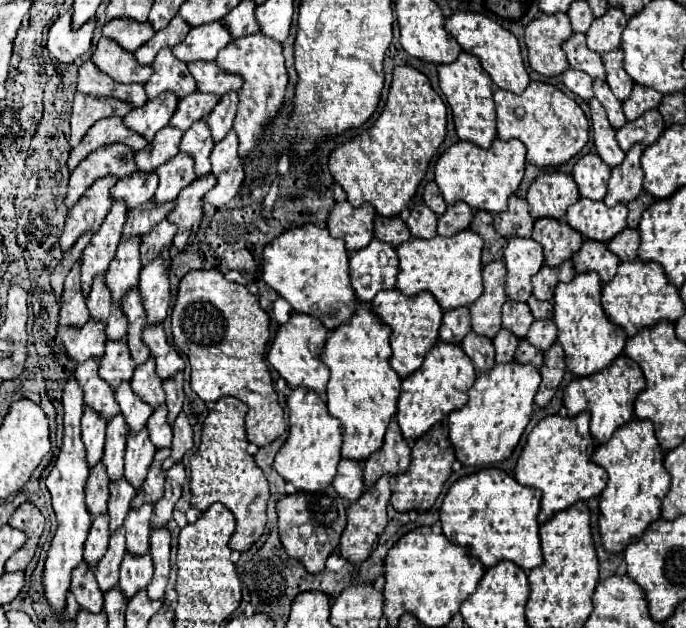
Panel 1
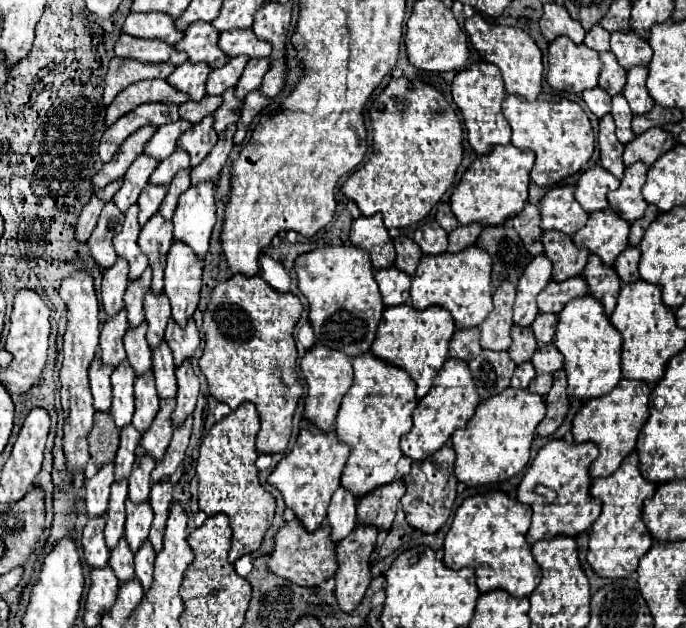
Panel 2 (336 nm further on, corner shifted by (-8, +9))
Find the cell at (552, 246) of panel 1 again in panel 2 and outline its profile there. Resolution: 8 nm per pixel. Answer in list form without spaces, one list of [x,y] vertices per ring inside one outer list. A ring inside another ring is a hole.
[[[546,230],[542,234],[542,244],[544,244],[544,254],[550,258],[554,266],[552,280],[562,282],[566,278],[582,274],[590,252],[578,248],[568,234]]]

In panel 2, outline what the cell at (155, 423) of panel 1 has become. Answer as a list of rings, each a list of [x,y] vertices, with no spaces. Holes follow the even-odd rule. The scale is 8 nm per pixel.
[[[162,342],[152,352],[152,372],[156,378],[158,396],[164,398],[176,398],[176,376],[174,376],[174,364],[172,364],[172,352],[168,350],[168,344]]]

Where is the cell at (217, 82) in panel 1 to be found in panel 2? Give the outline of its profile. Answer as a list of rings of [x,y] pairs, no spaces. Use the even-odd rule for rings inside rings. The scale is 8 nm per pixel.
[[[250,28],[222,32],[218,46],[228,58],[236,58],[240,54],[246,54],[248,58],[268,58],[270,50],[272,50],[270,44],[258,40]]]

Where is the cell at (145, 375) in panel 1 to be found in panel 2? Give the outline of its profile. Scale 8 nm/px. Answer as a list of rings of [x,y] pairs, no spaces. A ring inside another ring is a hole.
[[[148,290],[146,298],[144,298],[144,314],[146,314],[146,322],[148,322],[146,340],[148,340],[150,348],[154,350],[164,340],[164,330],[166,330],[166,324],[170,318],[168,298],[164,294],[154,294],[152,290]]]

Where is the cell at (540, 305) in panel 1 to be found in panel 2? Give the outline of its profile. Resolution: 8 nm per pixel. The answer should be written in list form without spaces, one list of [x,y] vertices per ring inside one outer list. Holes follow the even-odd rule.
[[[538,312],[536,320],[532,324],[532,330],[536,334],[538,346],[544,346],[544,344],[548,344],[554,338],[556,324],[558,324],[558,316],[556,314],[542,314],[542,312]]]

